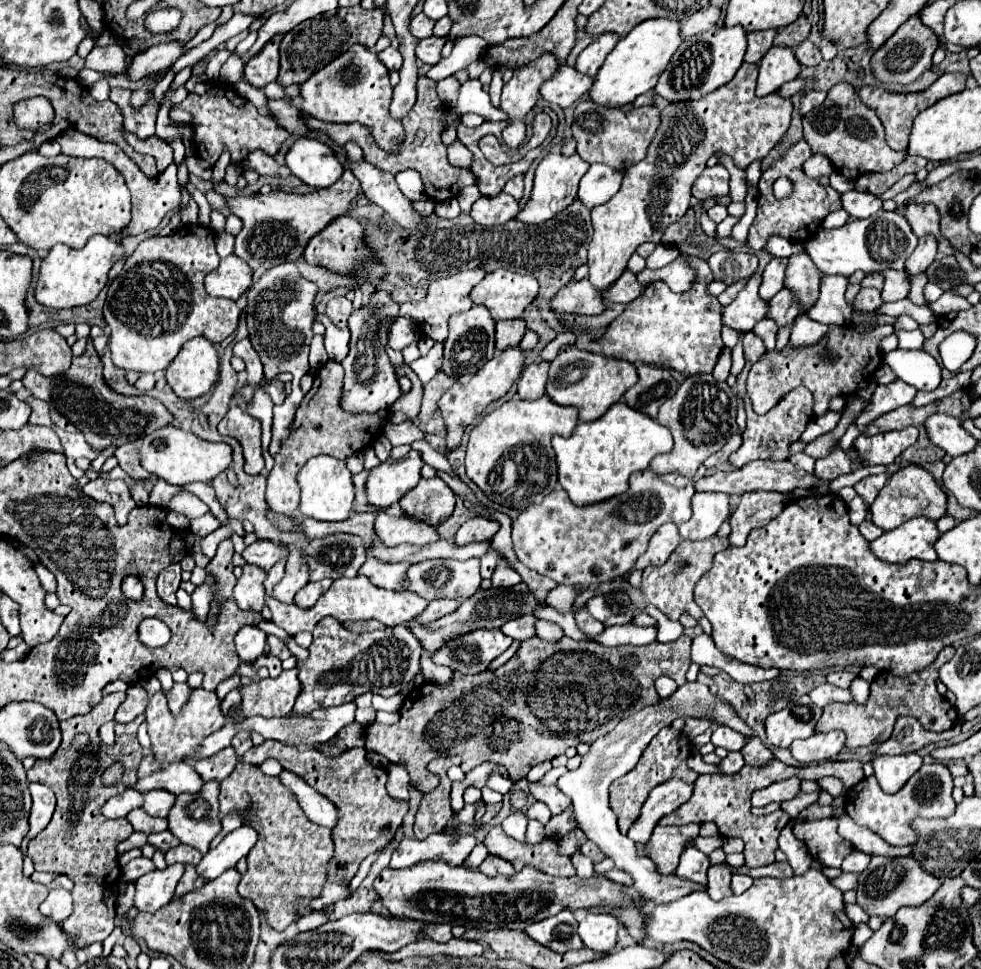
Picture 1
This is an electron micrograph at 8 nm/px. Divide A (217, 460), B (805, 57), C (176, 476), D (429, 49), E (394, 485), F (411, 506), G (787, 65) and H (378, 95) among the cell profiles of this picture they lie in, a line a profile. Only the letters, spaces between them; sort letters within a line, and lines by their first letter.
A C
B
D
E
F
G
H

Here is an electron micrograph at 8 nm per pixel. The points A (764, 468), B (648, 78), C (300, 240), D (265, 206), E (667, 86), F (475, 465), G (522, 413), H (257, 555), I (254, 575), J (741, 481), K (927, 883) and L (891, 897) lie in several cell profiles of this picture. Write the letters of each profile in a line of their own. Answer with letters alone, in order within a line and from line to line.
A J
B
C D
E
F G
H
I
K L

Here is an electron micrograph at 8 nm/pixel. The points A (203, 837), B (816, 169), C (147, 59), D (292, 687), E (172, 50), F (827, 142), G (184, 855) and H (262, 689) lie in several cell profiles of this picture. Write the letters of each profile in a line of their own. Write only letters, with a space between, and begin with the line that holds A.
A
B
C E
D H
F
G

